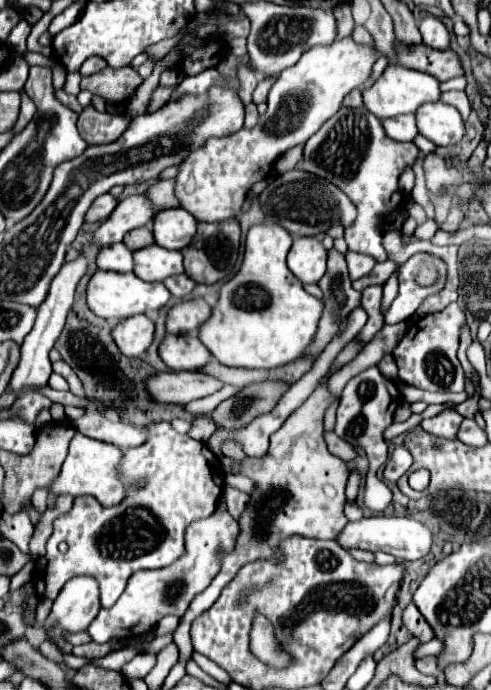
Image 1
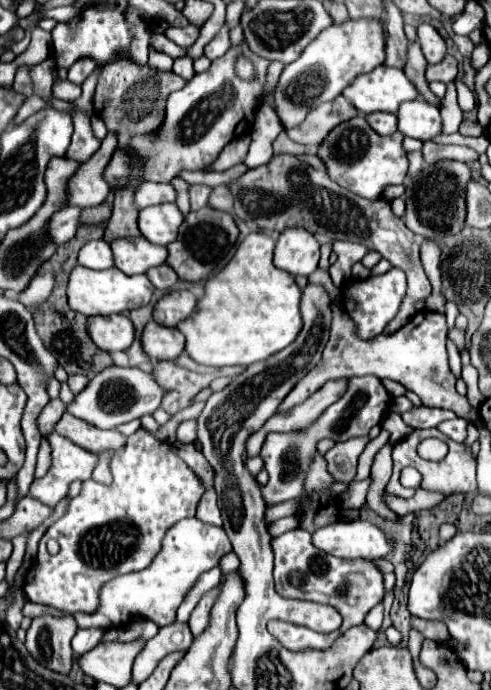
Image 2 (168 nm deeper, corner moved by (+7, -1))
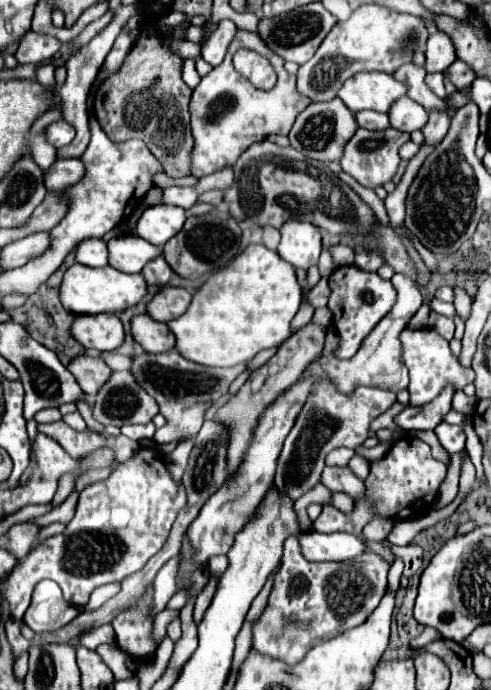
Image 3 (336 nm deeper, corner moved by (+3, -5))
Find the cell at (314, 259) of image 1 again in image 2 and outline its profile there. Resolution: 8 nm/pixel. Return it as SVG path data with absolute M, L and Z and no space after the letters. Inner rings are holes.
M289 228L277 240L273 264L293 276L311 276L319 266L319 242L303 228Z

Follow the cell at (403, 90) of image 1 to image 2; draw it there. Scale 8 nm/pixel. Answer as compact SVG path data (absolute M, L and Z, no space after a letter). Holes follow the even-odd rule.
M381 64L375 70L359 76L351 88L343 90L343 96L367 116L373 112L397 114L401 102L417 100L421 94L401 68Z

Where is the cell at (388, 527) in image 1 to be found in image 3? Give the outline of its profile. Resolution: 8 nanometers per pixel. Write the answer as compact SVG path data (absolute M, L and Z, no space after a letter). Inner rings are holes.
M301 532L299 534L299 546L303 556L311 562L341 562L357 558L365 552L363 538L355 534L335 532L335 534L321 534L321 532Z

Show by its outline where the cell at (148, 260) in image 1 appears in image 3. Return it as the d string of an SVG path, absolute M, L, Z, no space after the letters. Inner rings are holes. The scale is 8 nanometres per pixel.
M137 234L111 238L107 242L107 248L109 248L109 266L125 274L141 272L143 266L159 254L155 246L151 246Z

